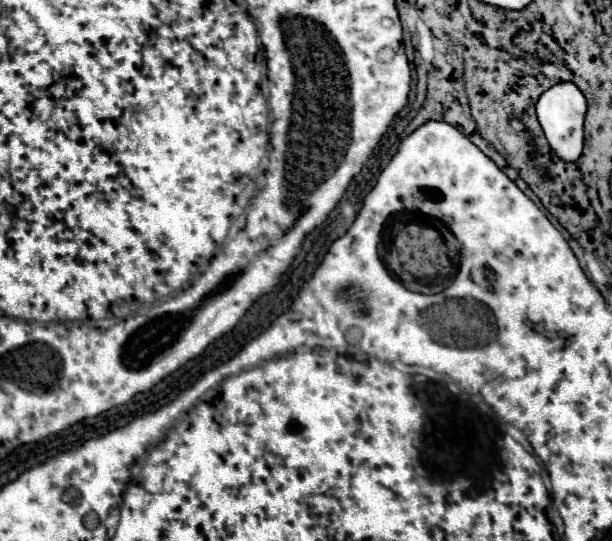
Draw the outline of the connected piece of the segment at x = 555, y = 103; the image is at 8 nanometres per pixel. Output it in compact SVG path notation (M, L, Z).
M558 83L544 91L536 103L538 123L548 139L550 149L556 157L566 163L574 163L582 155L582 133L584 133L584 115L586 115L586 99L574 83Z

